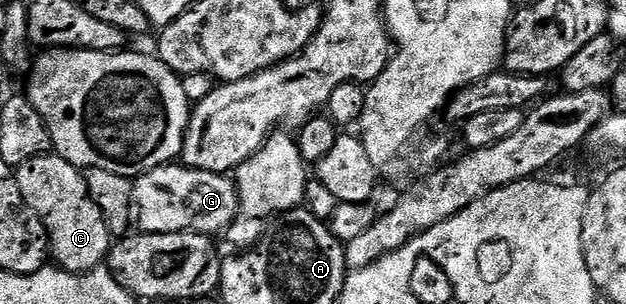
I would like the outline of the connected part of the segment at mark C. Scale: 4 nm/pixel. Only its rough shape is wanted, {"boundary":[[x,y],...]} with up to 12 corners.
{"boundary":[[56,153],[16,168],[51,259],[84,273],[111,236],[84,174]]}

